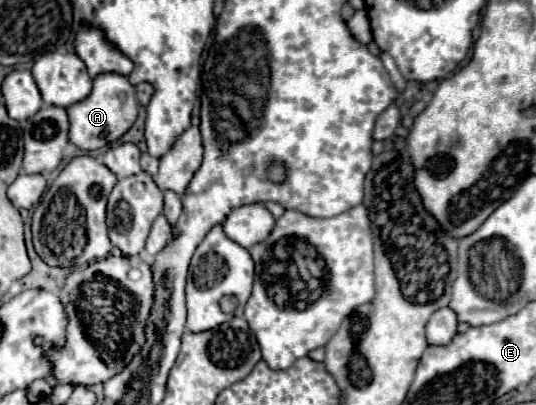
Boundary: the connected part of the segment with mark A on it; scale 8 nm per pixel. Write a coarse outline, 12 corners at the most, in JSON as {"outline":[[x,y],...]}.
{"outline":[[98,75],[68,107],[70,141],[100,149],[138,117],[124,75]]}

